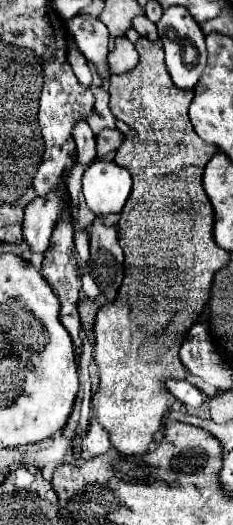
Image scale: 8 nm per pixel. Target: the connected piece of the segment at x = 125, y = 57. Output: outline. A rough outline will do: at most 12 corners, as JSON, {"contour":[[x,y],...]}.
{"contour":[[116,38],[108,54],[110,74],[122,74],[138,64],[128,38]]}

